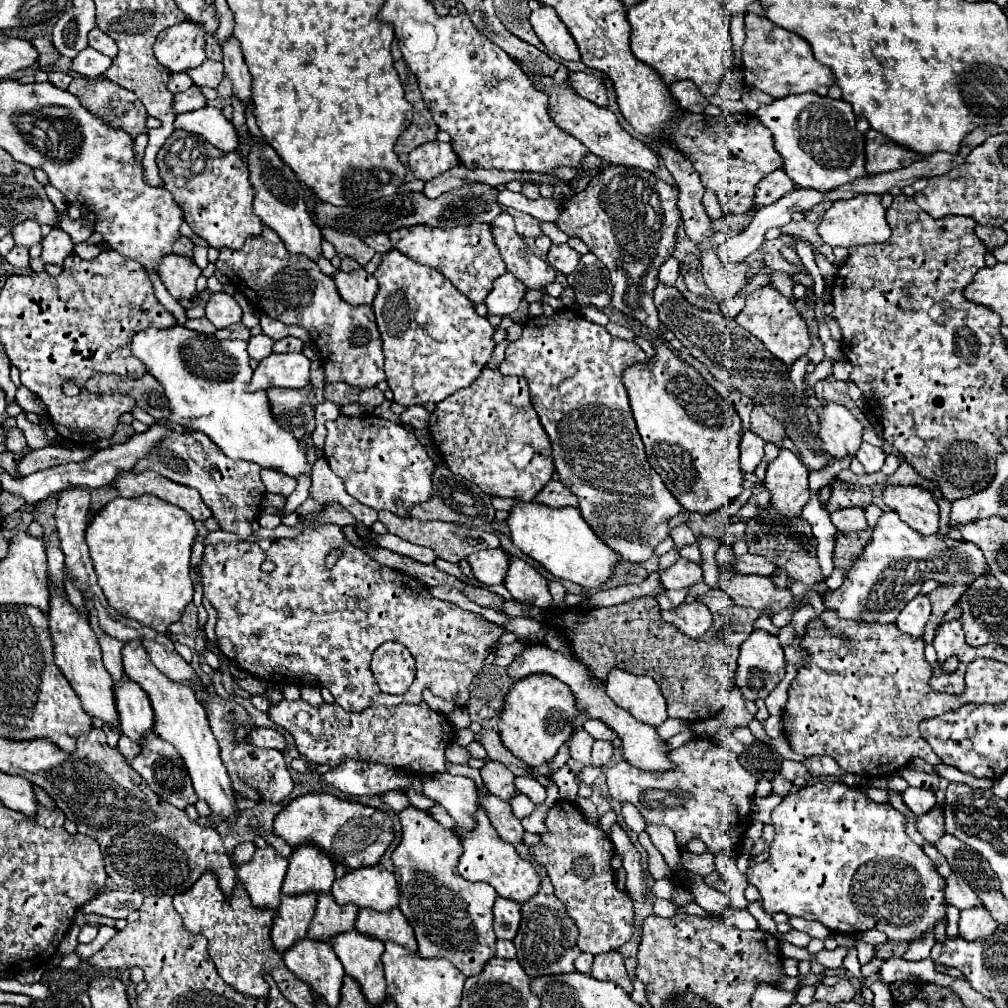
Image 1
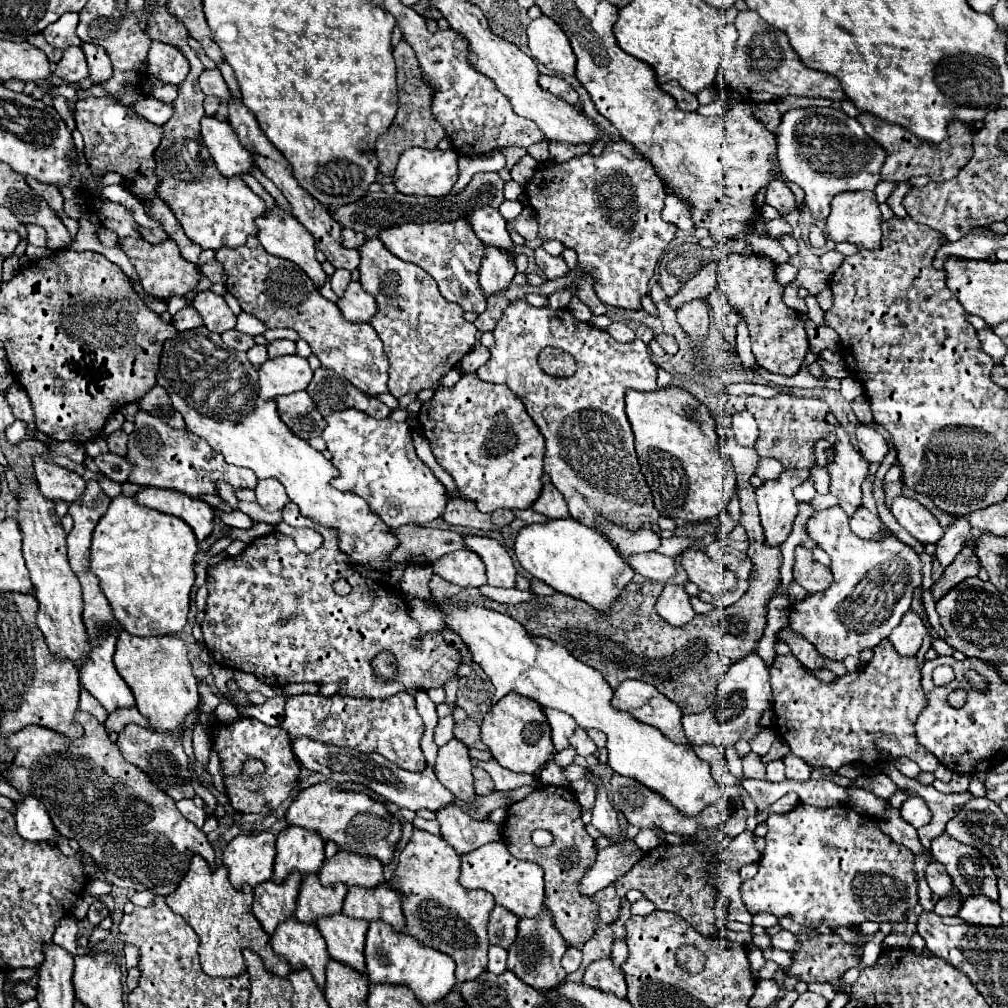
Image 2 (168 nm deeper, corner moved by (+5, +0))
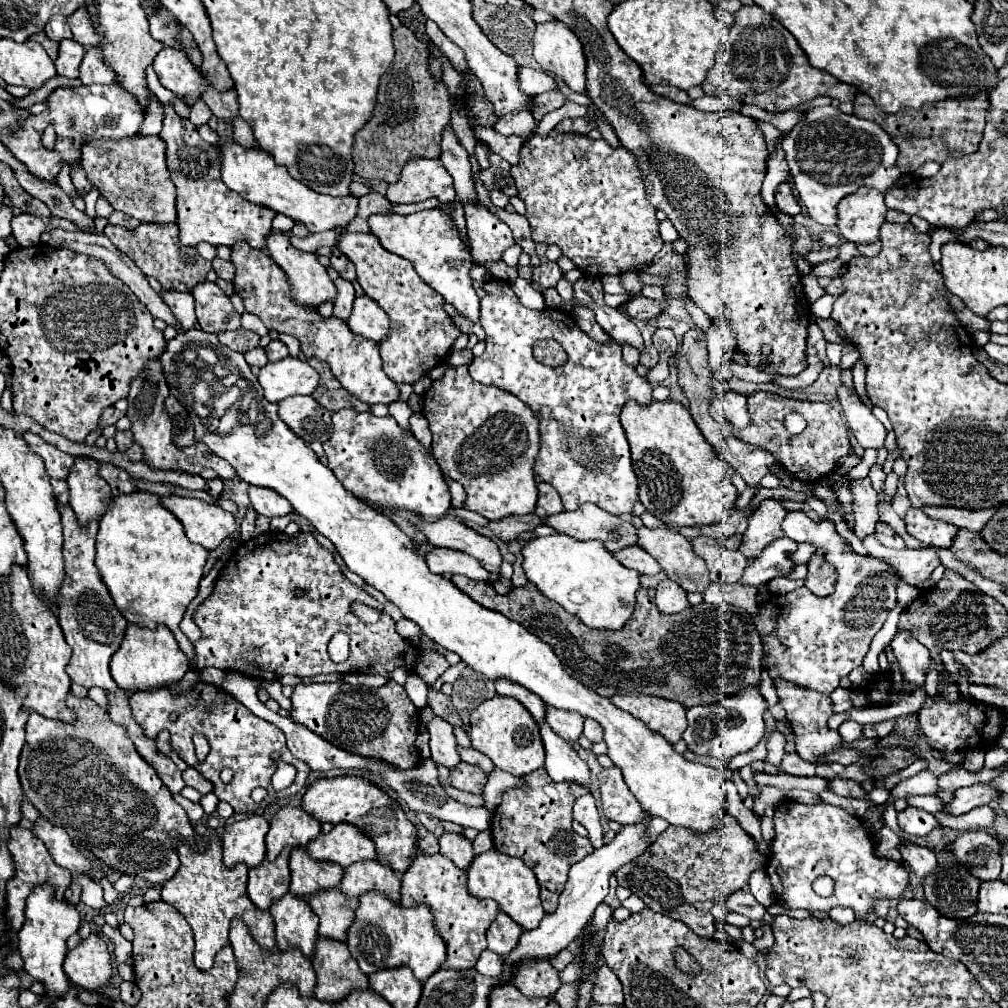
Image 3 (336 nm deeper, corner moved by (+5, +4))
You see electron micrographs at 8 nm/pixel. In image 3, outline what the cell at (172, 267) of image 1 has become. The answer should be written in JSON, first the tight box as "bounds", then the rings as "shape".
{"bounds":[105,224,211,292],"shape":[[[141,224],[135,230],[127,230],[121,226],[105,226],[105,236],[131,260],[141,268],[141,272],[149,278],[155,278],[165,290],[175,292],[189,292],[199,282],[205,280],[207,272],[211,270],[211,262],[203,260],[195,248],[183,246],[179,242],[179,228],[177,224]]]}

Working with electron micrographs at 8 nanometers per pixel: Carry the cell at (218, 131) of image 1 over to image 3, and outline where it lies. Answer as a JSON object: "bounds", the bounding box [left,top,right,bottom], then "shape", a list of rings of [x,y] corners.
{"bounds":[217,138,359,232],"shape":[[[219,138],[217,148],[221,152],[221,180],[225,182],[227,188],[235,190],[237,194],[245,196],[251,202],[263,204],[275,212],[281,212],[293,220],[303,222],[309,228],[309,232],[323,232],[323,230],[331,230],[337,226],[345,228],[349,220],[355,216],[357,202],[359,202],[357,196],[351,196],[351,194],[323,196],[307,188],[305,184],[299,184],[299,180],[283,172],[283,168],[275,164],[273,156],[269,156],[269,152],[265,152],[259,146],[245,148],[235,140]]]}

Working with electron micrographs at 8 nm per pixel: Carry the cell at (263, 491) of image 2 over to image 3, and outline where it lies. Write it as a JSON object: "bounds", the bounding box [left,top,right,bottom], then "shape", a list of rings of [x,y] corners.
{"bounds":[249,484,293,518],"shape":[[[251,484],[251,486],[249,486],[249,498],[251,498],[251,506],[253,506],[259,514],[263,514],[263,516],[267,516],[267,518],[285,516],[285,514],[289,514],[289,512],[293,510],[291,504],[289,504],[281,494],[277,494],[277,492],[271,490],[271,488],[265,488],[265,486],[255,486],[255,484]]]}

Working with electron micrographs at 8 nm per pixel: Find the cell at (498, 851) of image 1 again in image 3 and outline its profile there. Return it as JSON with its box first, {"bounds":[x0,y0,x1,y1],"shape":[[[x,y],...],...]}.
{"bounds":[467,848,545,930],"shape":[[[491,848],[473,858],[467,868],[467,890],[477,898],[493,898],[499,908],[525,930],[537,928],[545,916],[539,900],[539,884],[535,872],[527,864],[523,864],[523,860],[507,856],[497,848]]]}

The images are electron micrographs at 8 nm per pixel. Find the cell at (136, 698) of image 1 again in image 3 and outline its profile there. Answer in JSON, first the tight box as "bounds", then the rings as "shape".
{"bounds":[59,506,127,692],"shape":[[[71,506],[59,508],[61,522],[63,522],[63,558],[65,558],[65,582],[59,596],[59,624],[65,634],[67,644],[73,650],[71,662],[67,666],[67,674],[75,684],[81,684],[85,688],[103,688],[109,692],[115,692],[119,686],[109,674],[109,660],[119,648],[127,620],[121,616],[121,612],[115,608],[109,590],[105,588],[93,560],[95,560],[95,534],[97,534],[97,520],[91,520],[87,528],[81,528],[75,512],[71,512]]]}

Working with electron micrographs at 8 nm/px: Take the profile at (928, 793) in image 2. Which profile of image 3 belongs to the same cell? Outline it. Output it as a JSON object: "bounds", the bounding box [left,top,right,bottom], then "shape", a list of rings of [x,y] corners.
{"bounds":[945,782,1001,816],"shape":[[[979,782],[979,784],[967,786],[967,788],[955,790],[955,798],[949,804],[945,804],[945,810],[951,816],[959,816],[975,806],[985,806],[991,800],[997,800],[999,796],[1001,796],[1001,790],[997,786],[991,786],[991,782],[989,784]]]}

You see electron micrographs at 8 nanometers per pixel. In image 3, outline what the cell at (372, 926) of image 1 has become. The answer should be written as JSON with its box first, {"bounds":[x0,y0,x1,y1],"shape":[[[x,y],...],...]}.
{"bounds":[339,860,401,902],"shape":[[[369,860],[363,864],[353,864],[351,868],[345,868],[345,876],[341,880],[339,890],[349,898],[359,898],[365,892],[379,892],[391,902],[399,902],[399,886],[401,880],[395,876],[395,872],[377,860]]]}

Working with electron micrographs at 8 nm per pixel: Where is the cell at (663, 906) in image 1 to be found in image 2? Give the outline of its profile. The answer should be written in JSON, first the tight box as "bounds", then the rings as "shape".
{"bounds":[631,898,655,916],"shape":[[[641,898],[641,900],[637,900],[637,902],[631,904],[631,912],[633,912],[633,914],[639,914],[639,916],[647,916],[647,914],[651,914],[653,910],[655,910],[655,904],[651,904],[651,902],[645,900],[645,898]]]}

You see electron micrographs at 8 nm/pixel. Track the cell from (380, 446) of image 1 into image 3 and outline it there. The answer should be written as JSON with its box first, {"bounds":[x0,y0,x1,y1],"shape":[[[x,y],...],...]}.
{"bounds":[323,408,451,520],"shape":[[[351,408],[337,410],[333,412],[333,434],[323,444],[323,448],[329,460],[329,468],[341,480],[341,484],[357,498],[377,506],[379,512],[387,512],[391,508],[405,508],[409,512],[415,512],[421,518],[437,520],[445,516],[451,508],[449,486],[445,484],[439,466],[433,462],[431,454],[419,444],[419,440],[409,432],[405,432],[393,416],[377,418],[371,412],[357,412]]]}

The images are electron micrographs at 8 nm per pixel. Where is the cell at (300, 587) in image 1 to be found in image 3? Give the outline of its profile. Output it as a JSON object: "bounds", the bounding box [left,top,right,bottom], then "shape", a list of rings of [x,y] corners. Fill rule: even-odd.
{"bounds":[191,532,419,680],"shape":[[[265,532],[265,534],[255,536],[255,538],[247,540],[247,542],[241,542],[241,544],[233,550],[233,554],[231,554],[231,558],[227,560],[227,564],[221,568],[221,574],[219,574],[219,578],[217,578],[217,582],[215,582],[213,594],[195,610],[193,620],[195,620],[195,624],[197,624],[197,626],[201,628],[201,632],[203,632],[203,640],[197,642],[197,644],[193,644],[193,646],[195,646],[195,652],[197,652],[197,660],[191,662],[191,666],[197,668],[197,670],[203,670],[203,668],[207,668],[207,666],[215,666],[215,668],[223,668],[223,670],[243,672],[243,676],[257,678],[257,680],[279,680],[279,678],[285,676],[285,674],[293,674],[293,676],[317,676],[317,674],[347,674],[347,672],[349,672],[349,674],[363,674],[363,672],[365,672],[365,674],[381,674],[381,676],[389,678],[389,674],[391,674],[395,668],[401,668],[401,666],[403,666],[407,672],[417,672],[419,650],[417,650],[407,638],[403,638],[403,636],[395,630],[395,620],[393,620],[387,612],[383,612],[383,604],[379,604],[371,594],[367,594],[365,590],[357,588],[355,584],[351,584],[351,582],[343,576],[343,572],[339,570],[339,566],[335,564],[333,556],[331,556],[331,552],[327,552],[327,550],[315,540],[315,536],[309,534],[309,532],[297,532],[295,536],[289,536],[289,534],[285,534],[285,532]],[[297,588],[301,588],[305,594],[295,600],[295,598],[293,598],[293,592],[295,592]],[[355,600],[361,600],[363,604],[381,610],[383,616],[381,616],[375,624],[365,624],[363,620],[359,620],[359,618],[351,612],[351,604],[353,604]],[[335,632],[347,632],[347,634],[351,636],[351,654],[349,654],[349,658],[347,658],[347,662],[341,662],[341,664],[331,662],[331,658],[329,658],[329,654],[327,654],[327,644],[329,644],[329,640],[331,640],[331,636],[333,636]]]}

